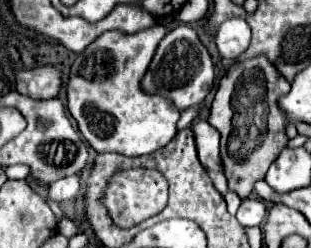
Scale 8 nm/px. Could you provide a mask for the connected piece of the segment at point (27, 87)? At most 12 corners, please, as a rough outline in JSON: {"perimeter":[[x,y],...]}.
{"perimeter":[[43,65],[17,73],[17,91],[53,99],[63,71]]}

